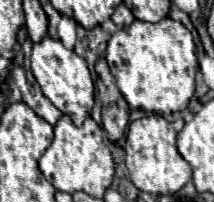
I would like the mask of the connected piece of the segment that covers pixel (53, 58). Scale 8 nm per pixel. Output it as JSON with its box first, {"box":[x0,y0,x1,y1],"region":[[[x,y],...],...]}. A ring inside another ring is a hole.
{"box":[30,36,94,126],"region":[[[46,36],[36,42],[32,48],[32,66],[30,66],[36,82],[40,84],[44,96],[62,112],[68,114],[74,126],[82,126],[86,116],[94,106],[94,84],[84,58],[80,58],[74,50],[68,50],[60,40]]]}

